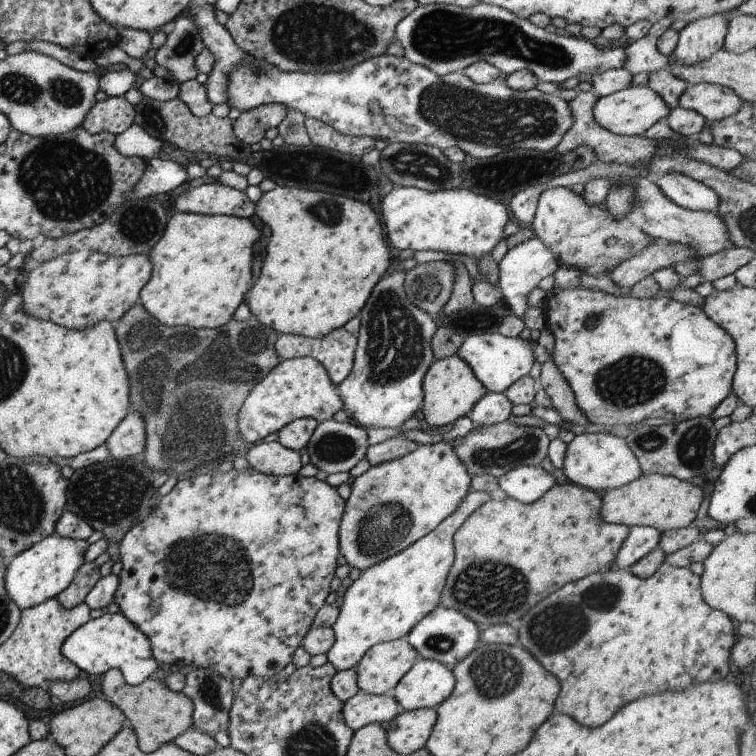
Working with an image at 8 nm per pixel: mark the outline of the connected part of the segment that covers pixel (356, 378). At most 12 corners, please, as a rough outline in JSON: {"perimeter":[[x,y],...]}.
{"perimeter":[[405,267],[359,312],[351,370],[336,386],[364,429],[422,408],[437,327],[407,300]]}

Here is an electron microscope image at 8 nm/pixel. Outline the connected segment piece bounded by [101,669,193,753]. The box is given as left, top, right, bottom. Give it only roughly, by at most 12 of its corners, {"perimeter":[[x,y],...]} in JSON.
{"perimeter":[[106,670],[105,700],[152,753],[192,726],[191,700],[161,675]]}

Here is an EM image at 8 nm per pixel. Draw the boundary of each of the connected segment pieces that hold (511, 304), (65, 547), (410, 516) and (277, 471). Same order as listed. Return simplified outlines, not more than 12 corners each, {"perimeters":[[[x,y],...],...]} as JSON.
{"perimeters":[[[535,238],[509,249],[497,287],[521,319],[527,293],[558,267]],[[53,533],[6,566],[21,611],[56,597],[84,563],[87,540]],[[445,443],[350,485],[339,554],[367,570],[447,518],[470,474]],[[279,441],[257,442],[244,458],[266,475],[290,475],[299,451]]]}

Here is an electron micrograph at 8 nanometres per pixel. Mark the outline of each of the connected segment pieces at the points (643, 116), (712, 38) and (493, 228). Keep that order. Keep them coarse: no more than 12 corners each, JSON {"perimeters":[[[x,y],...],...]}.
{"perimeters":[[[647,86],[600,96],[595,122],[640,135],[668,112]],[[721,14],[690,21],[672,58],[687,67],[723,49]],[[387,187],[391,248],[480,261],[507,207],[467,187]]]}

